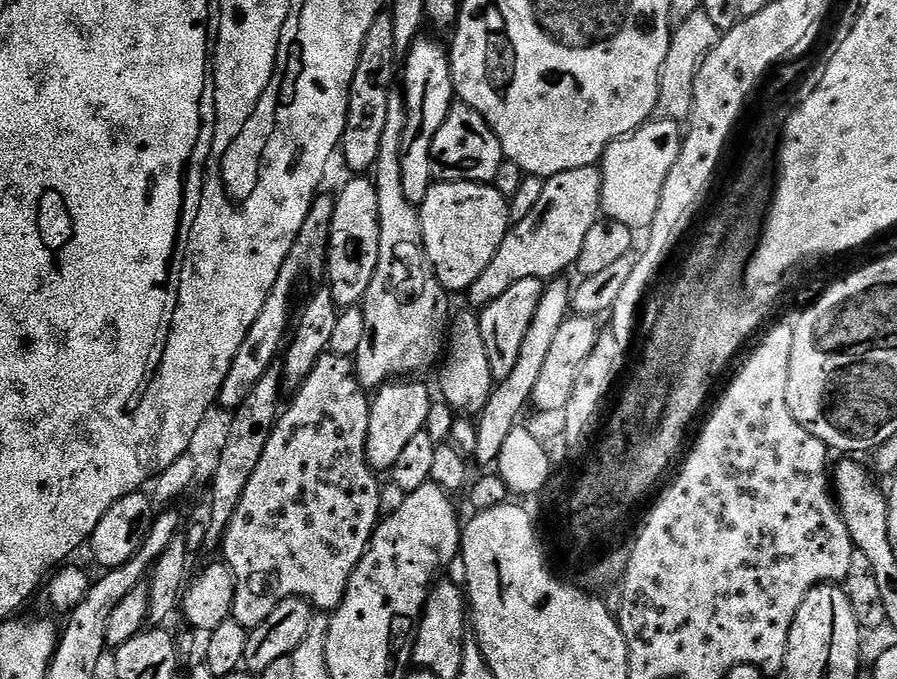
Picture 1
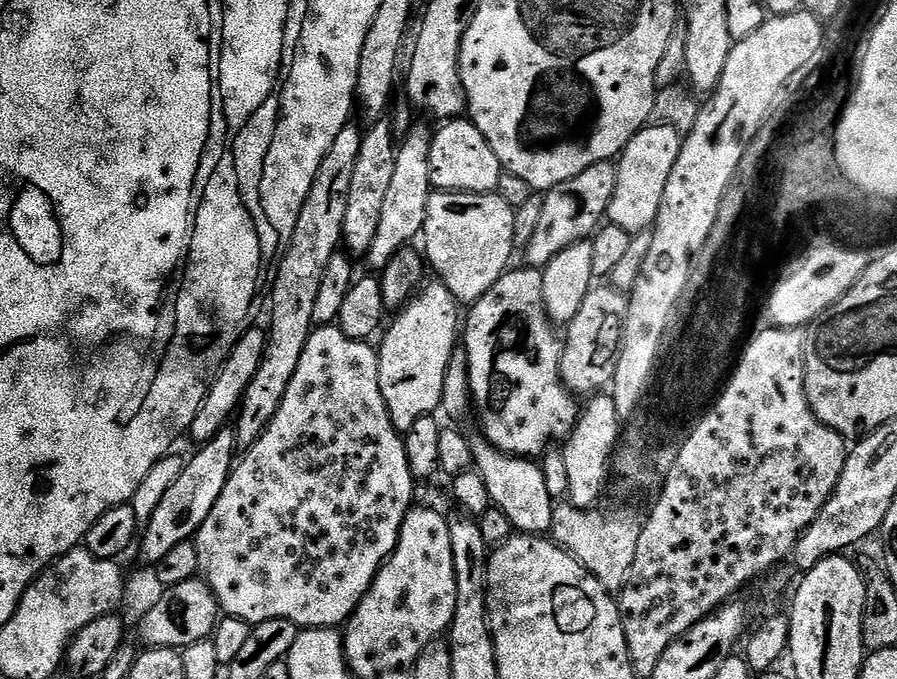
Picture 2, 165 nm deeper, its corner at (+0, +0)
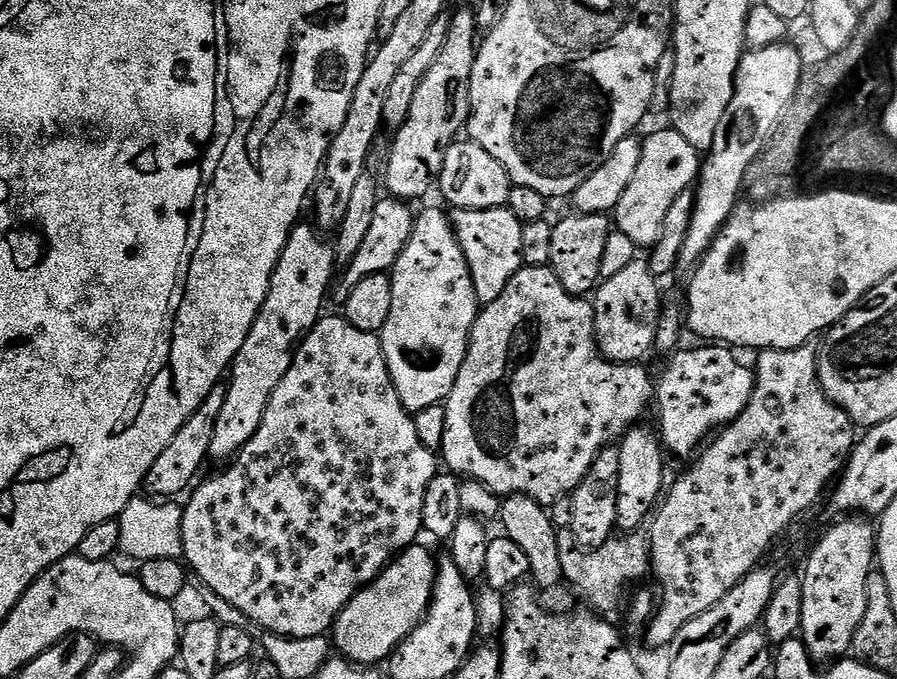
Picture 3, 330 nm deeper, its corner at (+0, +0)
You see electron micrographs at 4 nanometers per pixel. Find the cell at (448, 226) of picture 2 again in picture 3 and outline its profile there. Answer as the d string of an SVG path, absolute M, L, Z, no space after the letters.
M507 206L491 208L490 210L457 208L451 213L451 217L452 229L456 232L458 242L462 246L462 252L466 254L466 262L470 266L476 297L480 300L481 305L494 302L494 298L498 298L498 294L502 294L502 290L506 290L510 278L514 278L514 274L519 272L524 264L522 258L522 230L524 225L520 223L518 218L514 218L514 214Z

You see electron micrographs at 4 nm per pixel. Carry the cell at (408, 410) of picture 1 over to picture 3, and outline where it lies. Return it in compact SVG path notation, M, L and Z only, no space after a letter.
M443 207L440 208L424 208L415 213L410 242L406 242L406 250L398 254L398 262L390 273L390 318L386 318L386 326L378 333L394 390L398 390L404 409L413 414L426 410L426 406L447 401L454 390L454 382L458 382L458 374L468 353L468 338L482 307L476 297L466 254L462 252L456 232L452 229L452 217L447 211L443 212Z

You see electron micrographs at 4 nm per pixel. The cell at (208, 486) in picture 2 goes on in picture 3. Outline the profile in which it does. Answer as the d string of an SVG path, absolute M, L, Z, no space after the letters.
M297 223L288 235L286 246L278 258L278 266L270 278L266 302L262 302L262 310L258 310L258 318L254 318L254 326L250 326L250 334L246 334L242 350L238 350L232 359L230 375L226 380L226 402L222 402L218 422L214 422L214 438L210 438L208 454L213 461L231 461L243 450L246 442L250 442L258 426L262 426L266 406L278 382L286 378L286 370L290 370L295 362L300 343L311 334L325 311L324 299L330 296L334 284L332 271L338 268L336 249L319 236L321 233L311 223L304 223Z

